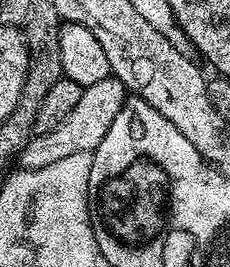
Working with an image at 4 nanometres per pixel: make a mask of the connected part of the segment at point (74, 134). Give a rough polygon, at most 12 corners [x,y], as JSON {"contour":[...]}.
{"contour":[[109,76],[84,86],[78,108],[21,149],[23,169],[46,168],[102,144],[126,91]]}

